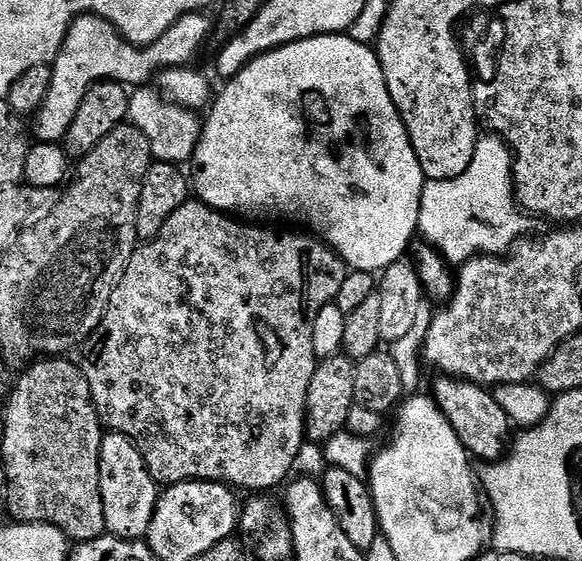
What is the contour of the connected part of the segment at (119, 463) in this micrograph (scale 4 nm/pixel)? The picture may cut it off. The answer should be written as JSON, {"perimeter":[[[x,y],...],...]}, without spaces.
{"perimeter":[[[107,433],[101,445],[101,501],[105,505],[105,525],[118,539],[142,540],[146,536],[161,491],[149,473],[141,453],[123,435]]]}

